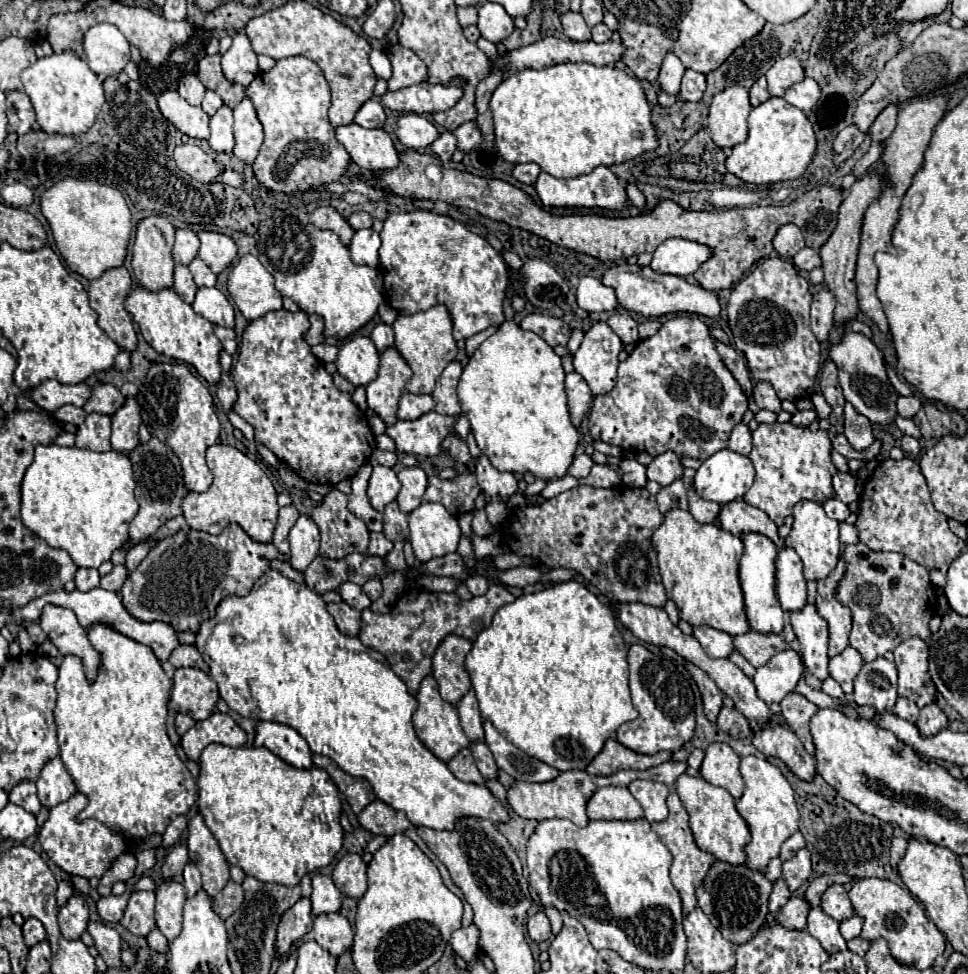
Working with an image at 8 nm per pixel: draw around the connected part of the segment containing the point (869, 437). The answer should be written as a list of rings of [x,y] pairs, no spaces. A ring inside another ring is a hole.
[[[850,403],[844,405],[844,435],[856,451],[866,451],[874,443],[870,421],[858,415]]]

